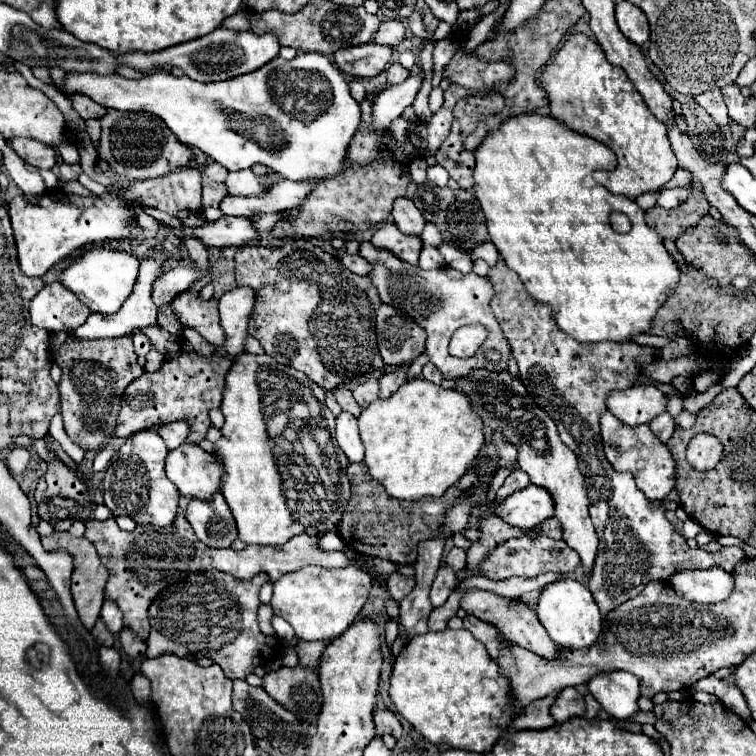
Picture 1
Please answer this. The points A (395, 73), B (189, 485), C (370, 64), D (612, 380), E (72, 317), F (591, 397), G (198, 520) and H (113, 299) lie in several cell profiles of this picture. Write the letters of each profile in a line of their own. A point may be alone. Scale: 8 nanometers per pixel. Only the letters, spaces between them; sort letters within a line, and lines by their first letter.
A
B
C
D F
E
G
H

